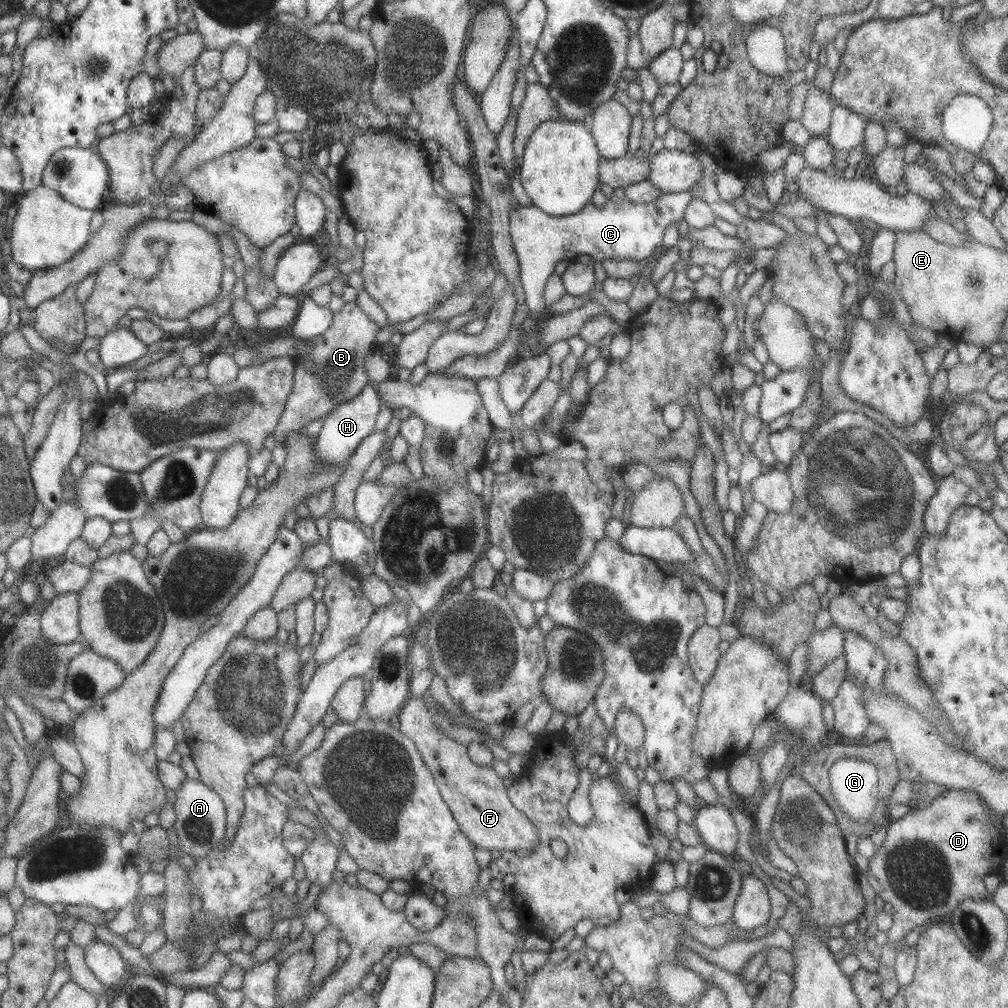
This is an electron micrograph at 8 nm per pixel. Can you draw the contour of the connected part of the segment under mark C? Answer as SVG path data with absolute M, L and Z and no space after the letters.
M690 191L662 193L648 204L633 203L625 196L615 201L611 196L603 207L588 203L580 212L568 216L550 216L534 205L519 205L518 209L511 209L509 231L519 260L520 282L525 294L524 303L530 309L529 316L539 318L541 310L548 308L543 290L561 260L569 260L576 255L588 255L601 263L610 259L644 261L652 258L667 228L682 220L692 199Z

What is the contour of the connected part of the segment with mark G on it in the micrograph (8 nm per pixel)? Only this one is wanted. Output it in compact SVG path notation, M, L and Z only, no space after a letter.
M855 758L838 759L829 768L829 787L838 806L856 824L865 823L879 795L876 767Z

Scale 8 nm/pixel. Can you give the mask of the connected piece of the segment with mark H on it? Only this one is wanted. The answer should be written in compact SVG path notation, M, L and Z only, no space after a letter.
M370 383L360 396L336 407L330 415L325 417L323 428L317 435L315 452L322 459L322 463L324 465L344 465L346 461L350 461L362 443L377 430L376 420L384 407L385 404L375 383Z

